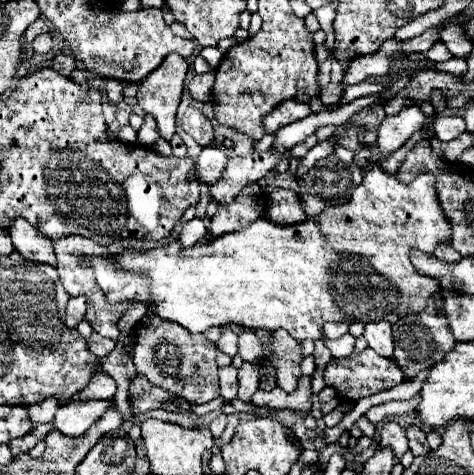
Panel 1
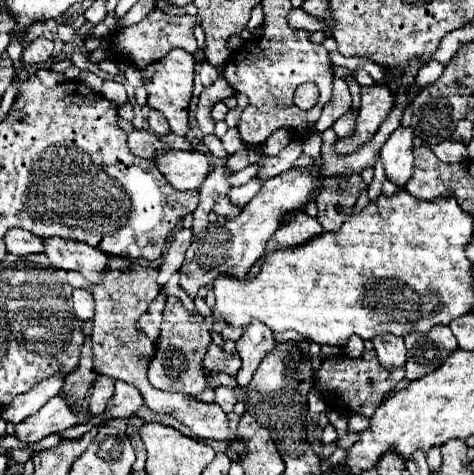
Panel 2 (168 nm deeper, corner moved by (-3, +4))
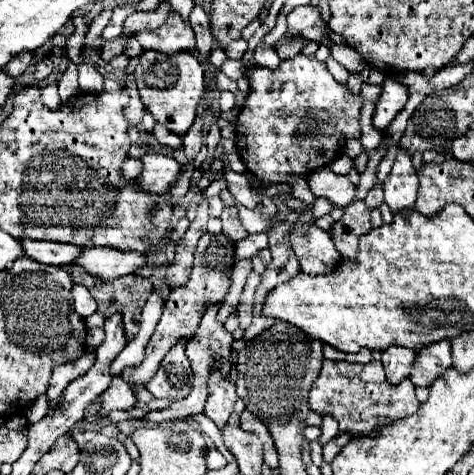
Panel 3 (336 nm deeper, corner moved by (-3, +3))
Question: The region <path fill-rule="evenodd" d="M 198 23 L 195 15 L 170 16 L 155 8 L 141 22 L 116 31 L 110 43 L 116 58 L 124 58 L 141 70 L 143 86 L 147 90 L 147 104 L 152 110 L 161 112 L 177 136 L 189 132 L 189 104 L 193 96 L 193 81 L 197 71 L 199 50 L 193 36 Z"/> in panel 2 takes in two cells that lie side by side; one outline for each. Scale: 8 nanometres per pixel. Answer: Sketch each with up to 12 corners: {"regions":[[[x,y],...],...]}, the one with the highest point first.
{"regions":[[[155,8],[116,31],[116,58],[143,69],[173,48],[199,52],[195,15]],[[173,48],[140,69],[147,104],[189,132],[198,56]]]}

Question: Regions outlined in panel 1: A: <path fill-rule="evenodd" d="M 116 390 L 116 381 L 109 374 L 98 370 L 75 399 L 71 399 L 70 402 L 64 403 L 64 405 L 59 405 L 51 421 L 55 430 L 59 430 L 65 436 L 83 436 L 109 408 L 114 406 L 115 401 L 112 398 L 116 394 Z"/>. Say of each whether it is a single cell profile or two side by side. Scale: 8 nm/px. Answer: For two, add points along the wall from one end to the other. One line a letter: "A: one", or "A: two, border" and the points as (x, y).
A: two, border (76, 397), (83, 400), (111, 399)

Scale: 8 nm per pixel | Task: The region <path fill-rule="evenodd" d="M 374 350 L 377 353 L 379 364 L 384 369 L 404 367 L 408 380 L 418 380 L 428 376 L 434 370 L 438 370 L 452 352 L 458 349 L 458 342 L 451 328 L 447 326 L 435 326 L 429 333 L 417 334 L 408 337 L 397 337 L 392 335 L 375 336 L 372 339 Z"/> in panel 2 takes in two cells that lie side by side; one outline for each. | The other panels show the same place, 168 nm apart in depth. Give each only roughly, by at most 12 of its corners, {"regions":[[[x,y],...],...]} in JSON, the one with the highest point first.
{"regions":[[[451,328],[404,337],[408,380],[438,370],[458,342]],[[380,335],[372,341],[381,367],[405,367],[404,337]]]}

